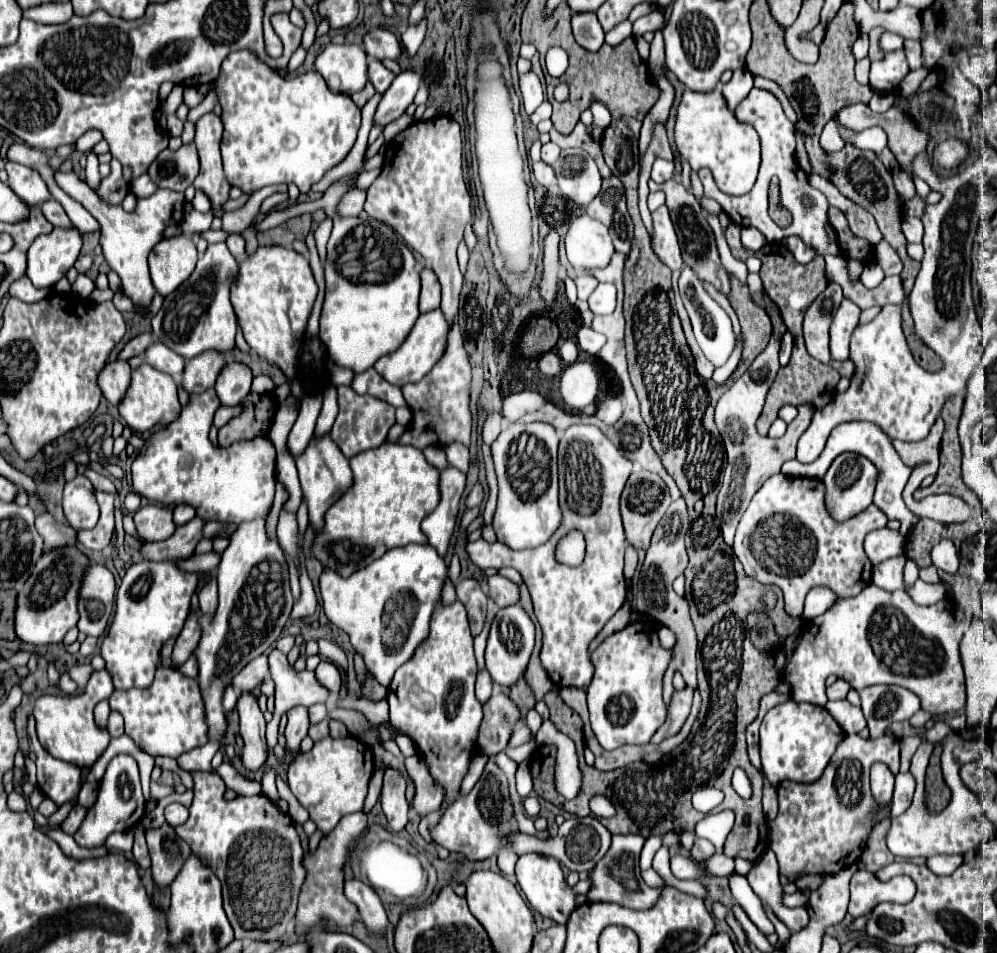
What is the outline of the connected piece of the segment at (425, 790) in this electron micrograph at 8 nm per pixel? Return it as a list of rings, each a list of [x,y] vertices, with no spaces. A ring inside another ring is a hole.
[[[420,754],[406,758],[404,764],[408,770],[408,776],[412,778],[412,782],[416,786],[416,798],[412,798],[410,808],[420,816],[434,812],[444,798],[444,790],[440,790],[440,786],[432,780],[432,776],[428,774],[428,768],[426,768]]]

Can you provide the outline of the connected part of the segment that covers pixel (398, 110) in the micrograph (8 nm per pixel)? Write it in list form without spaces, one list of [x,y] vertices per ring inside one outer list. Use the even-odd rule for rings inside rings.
[[[402,70],[392,86],[384,92],[380,106],[376,110],[374,116],[374,124],[388,124],[392,120],[396,120],[398,116],[402,116],[406,112],[406,108],[414,102],[414,96],[422,84],[422,74],[414,72],[414,70]]]

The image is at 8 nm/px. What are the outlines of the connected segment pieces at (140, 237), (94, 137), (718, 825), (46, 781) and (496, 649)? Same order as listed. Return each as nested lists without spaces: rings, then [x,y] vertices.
[[[56,172],[56,184],[74,200],[78,200],[100,224],[100,246],[108,266],[122,278],[124,294],[132,298],[138,306],[148,306],[152,296],[156,294],[150,274],[148,274],[148,254],[150,250],[164,238],[166,226],[179,224],[184,217],[185,196],[182,192],[158,189],[148,198],[138,198],[134,212],[126,212],[120,204],[112,206],[104,202],[84,180],[80,180],[74,172]]]
[[[88,130],[88,132],[82,134],[82,138],[76,142],[76,148],[82,150],[82,152],[88,152],[88,150],[92,150],[92,146],[94,146],[98,140],[102,140],[102,134],[100,134],[98,130]]]
[[[718,812],[718,814],[708,814],[696,824],[696,836],[702,836],[710,840],[716,848],[716,852],[722,852],[726,836],[734,824],[734,816],[730,812]]]
[[[33,716],[28,718],[26,730],[30,738],[30,750],[36,754],[38,786],[48,798],[62,806],[66,800],[72,800],[80,790],[80,768],[76,764],[56,760],[42,748],[36,738],[36,722]]]
[[[518,604],[502,608],[492,622],[488,646],[486,646],[486,668],[492,676],[492,680],[500,686],[516,684],[526,672],[532,648],[534,648],[534,622],[524,612],[524,608]]]

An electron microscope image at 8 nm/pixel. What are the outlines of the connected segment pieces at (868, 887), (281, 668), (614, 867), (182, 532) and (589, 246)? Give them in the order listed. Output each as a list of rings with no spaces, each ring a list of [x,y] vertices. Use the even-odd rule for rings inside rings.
[[[858,870],[850,880],[850,906],[848,914],[854,918],[868,914],[880,902],[910,902],[914,898],[916,884],[908,876],[896,876],[888,882],[880,882],[868,870]]]
[[[272,650],[268,654],[270,660],[270,676],[276,684],[276,708],[274,716],[282,716],[294,706],[314,706],[324,704],[330,696],[330,690],[324,690],[320,682],[316,682],[316,674],[302,670],[294,672],[288,664],[286,654],[280,650]]]
[[[640,834],[612,836],[612,846],[610,846],[608,854],[596,864],[596,868],[590,876],[592,878],[592,890],[588,892],[590,902],[616,902],[616,904],[632,908],[632,910],[648,910],[658,902],[658,898],[662,894],[662,886],[660,888],[648,886],[640,878],[640,872],[638,872],[636,852],[642,850],[642,844],[644,844],[644,838]]]
[[[196,516],[194,520],[178,526],[174,536],[170,536],[168,540],[144,544],[142,546],[142,556],[146,560],[156,560],[156,562],[160,562],[160,560],[178,560],[178,558],[192,556],[196,544],[204,538],[206,522],[208,522],[206,518]]]
[[[586,214],[570,220],[564,242],[568,260],[576,270],[606,268],[614,254],[608,228]]]

